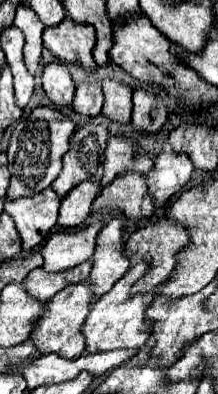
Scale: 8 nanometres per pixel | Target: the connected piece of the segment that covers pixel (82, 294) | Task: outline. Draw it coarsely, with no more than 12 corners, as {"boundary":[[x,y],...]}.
{"boundary":[[91,281],[59,291],[31,339],[41,353],[75,359],[91,311]]}

